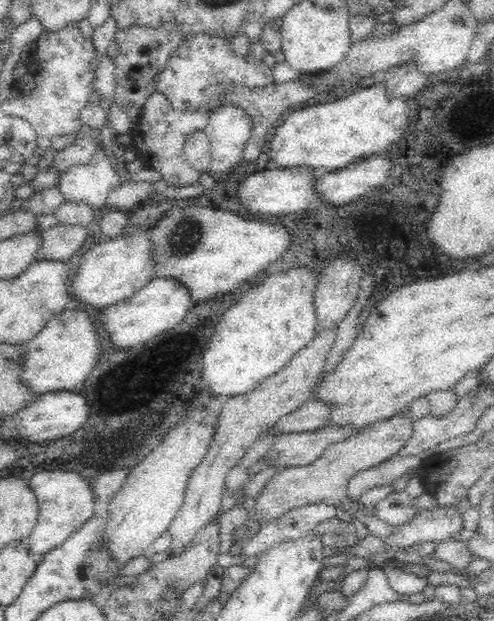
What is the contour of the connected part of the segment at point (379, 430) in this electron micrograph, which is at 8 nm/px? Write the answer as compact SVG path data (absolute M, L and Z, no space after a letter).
M410 403L402 406L388 419L378 420L361 432L331 443L312 463L280 468L276 473L272 473L272 477L268 477L268 481L260 485L260 491L256 496L250 498L240 523L232 529L229 537L232 541L231 551L240 552L252 537L263 531L266 525L274 523L288 511L300 507L324 502L334 506L339 514L347 514L353 508L353 499L348 495L348 481L351 481L354 475L376 468L376 465L381 465L400 454L414 433L414 421L416 417Z

